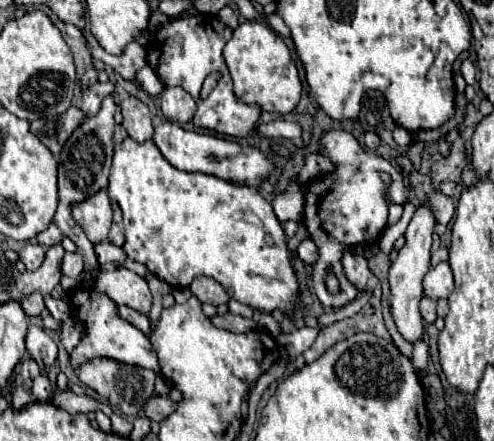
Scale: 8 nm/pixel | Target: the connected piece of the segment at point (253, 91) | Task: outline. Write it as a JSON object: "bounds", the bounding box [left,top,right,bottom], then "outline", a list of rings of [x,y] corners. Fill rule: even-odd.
{"bounds":[223,20,301,114],"outline":[[[253,20],[243,22],[237,30],[233,30],[231,40],[223,48],[223,58],[229,68],[229,74],[233,80],[233,92],[239,102],[259,104],[261,110],[271,112],[271,114],[289,114],[297,106],[299,96],[301,96],[301,80],[299,80],[297,68],[291,60],[291,54],[289,54],[285,42],[275,32],[271,32],[269,26],[265,26],[263,22],[253,22]]]}

